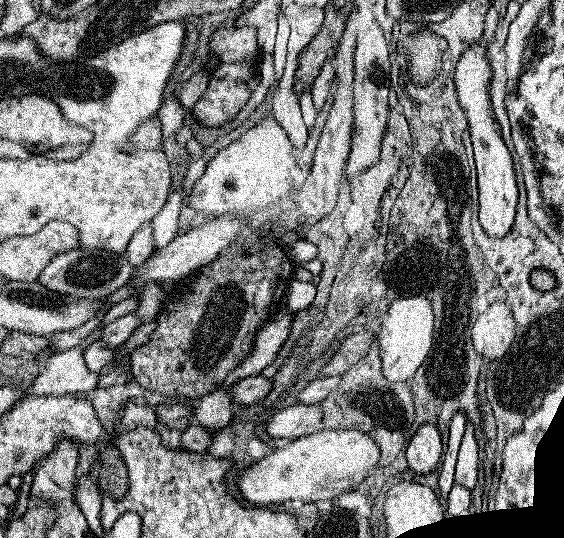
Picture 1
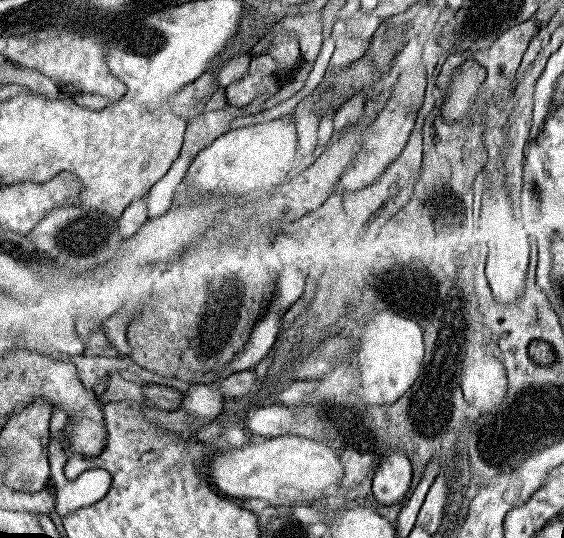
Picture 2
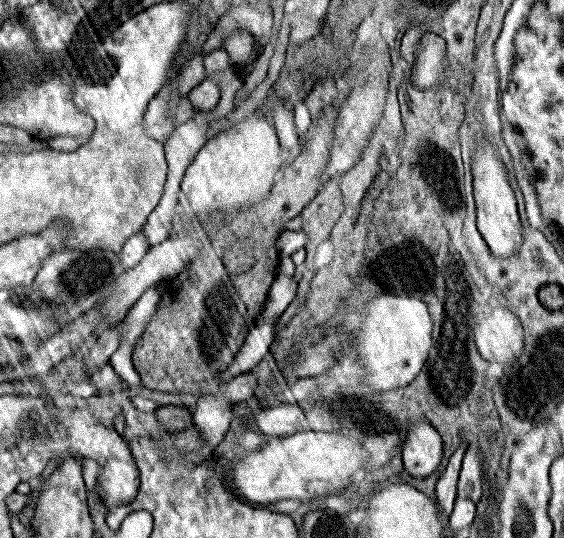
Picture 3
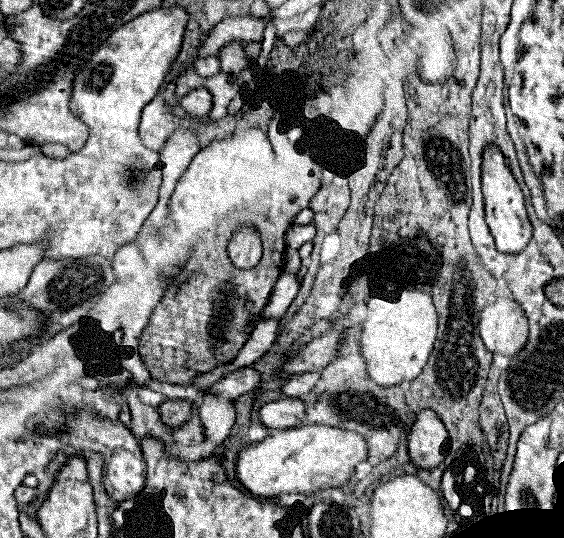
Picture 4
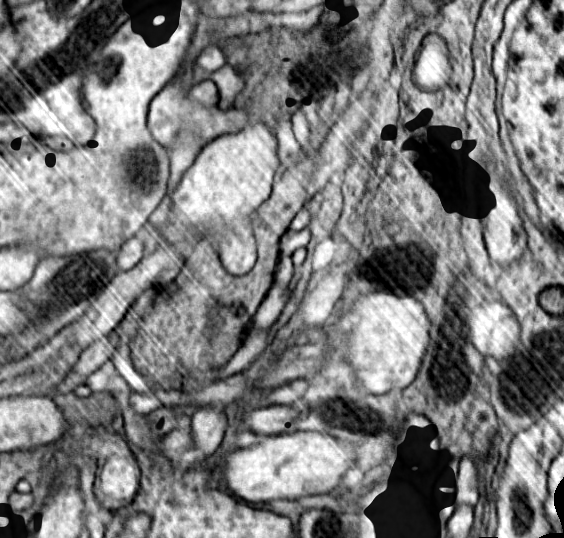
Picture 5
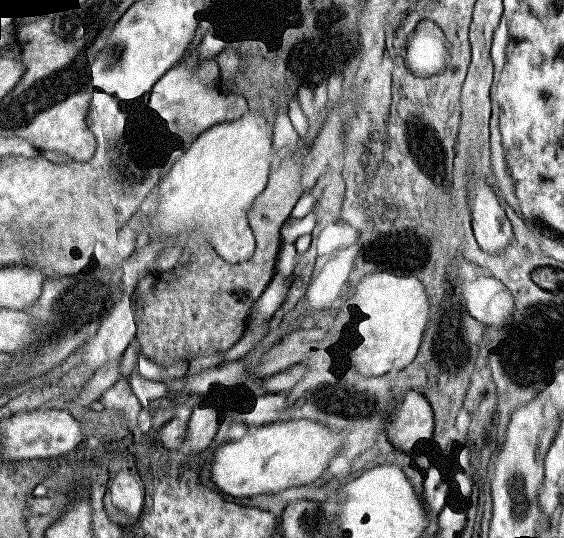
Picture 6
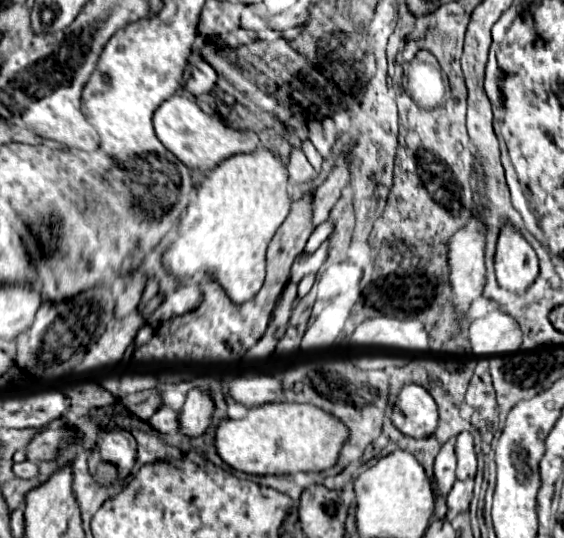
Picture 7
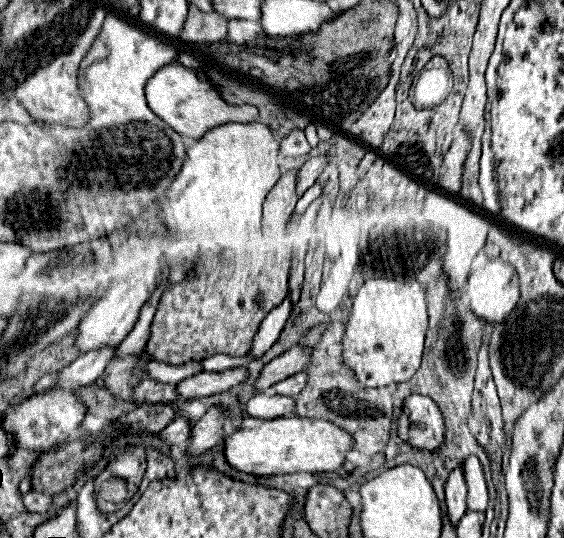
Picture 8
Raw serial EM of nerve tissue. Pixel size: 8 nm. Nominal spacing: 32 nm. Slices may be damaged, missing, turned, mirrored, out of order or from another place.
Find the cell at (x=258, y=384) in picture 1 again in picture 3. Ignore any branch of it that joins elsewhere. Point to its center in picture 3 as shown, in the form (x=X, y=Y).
(x=240, y=388)

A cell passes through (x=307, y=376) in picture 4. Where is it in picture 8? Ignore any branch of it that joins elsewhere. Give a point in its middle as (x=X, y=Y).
(x=290, y=386)

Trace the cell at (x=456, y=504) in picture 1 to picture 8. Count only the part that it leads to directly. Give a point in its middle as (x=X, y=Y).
(x=469, y=531)

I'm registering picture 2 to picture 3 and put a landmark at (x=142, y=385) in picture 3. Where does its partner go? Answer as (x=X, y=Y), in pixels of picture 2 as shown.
(x=133, y=359)

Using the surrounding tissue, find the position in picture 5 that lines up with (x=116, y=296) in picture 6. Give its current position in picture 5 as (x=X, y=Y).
(x=106, y=277)

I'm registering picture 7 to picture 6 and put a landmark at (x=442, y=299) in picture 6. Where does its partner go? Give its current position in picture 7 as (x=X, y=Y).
(x=448, y=342)

